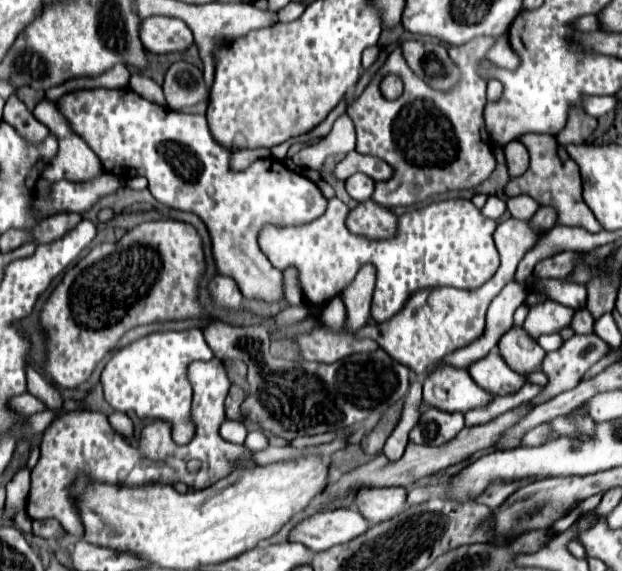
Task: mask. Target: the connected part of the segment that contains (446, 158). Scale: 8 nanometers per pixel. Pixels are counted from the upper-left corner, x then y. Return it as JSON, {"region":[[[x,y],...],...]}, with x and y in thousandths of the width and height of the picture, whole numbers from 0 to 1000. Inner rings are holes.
{"region":[[[762,67],[746,81],[723,84],[727,109],[740,123],[740,144],[720,158],[695,158],[682,140],[675,140],[653,112],[643,84],[637,84],[621,112],[608,123],[608,130],[598,137],[592,154],[582,161],[582,168],[559,186],[559,203],[569,214],[572,224],[572,266],[592,266],[608,277],[617,277],[630,294],[633,308],[624,319],[605,319],[605,333],[598,340],[598,350],[605,350],[614,361],[637,364],[637,361],[662,361],[669,354],[682,354],[695,343],[707,343],[717,336],[740,336],[772,326],[794,298],[797,298],[797,277],[791,266],[791,242],[778,217],[778,186],[781,186],[781,140],[768,130],[768,112],[781,102],[781,91],[794,77],[794,67]],[[637,130],[650,144],[650,165],[637,175],[621,175],[611,161],[611,144],[617,133]]]}

